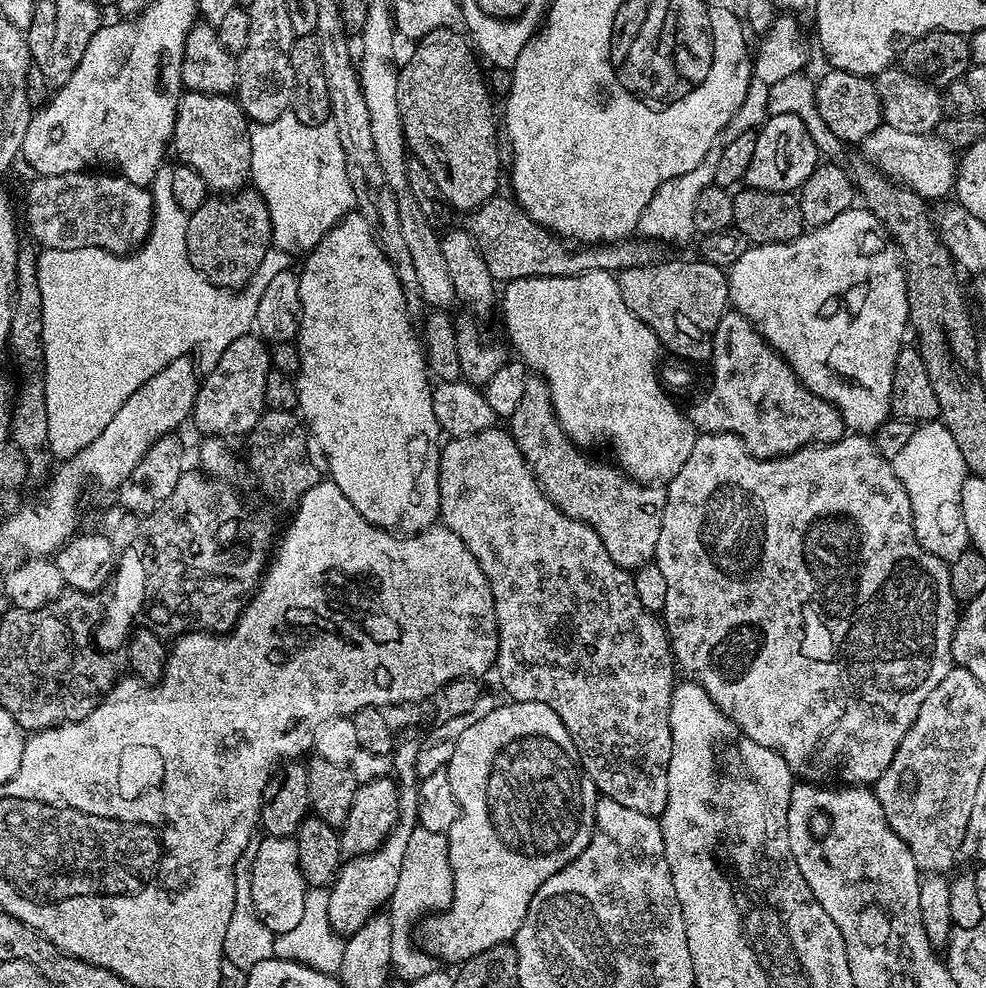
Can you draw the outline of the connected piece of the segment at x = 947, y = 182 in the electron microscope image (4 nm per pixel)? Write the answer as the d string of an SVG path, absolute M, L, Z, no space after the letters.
M881 123L879 128L860 141L858 151L863 159L889 180L899 182L932 202L947 192L949 195L956 183L957 157L953 149L935 134L902 134L902 130L894 130L894 126Z

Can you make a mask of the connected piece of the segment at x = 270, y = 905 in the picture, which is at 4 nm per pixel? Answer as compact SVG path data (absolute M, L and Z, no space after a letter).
M265 835L258 846L258 858L254 858L252 871L253 906L266 927L275 934L291 930L302 918L309 887L298 866L298 846L287 836Z

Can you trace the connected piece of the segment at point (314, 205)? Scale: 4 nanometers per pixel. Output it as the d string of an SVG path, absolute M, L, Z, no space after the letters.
M289 110L270 123L257 125L249 135L249 149L249 179L270 210L272 245L283 253L302 256L311 252L329 229L355 207L353 187L345 173L344 152L331 120L318 124L299 123Z

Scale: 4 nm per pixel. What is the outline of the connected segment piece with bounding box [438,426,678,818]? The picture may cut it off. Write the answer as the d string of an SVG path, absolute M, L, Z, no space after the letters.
M493 426L475 432L469 436L457 436L449 439L440 450L440 515L443 527L448 528L470 550L470 554L482 566L482 574L490 582L490 590L494 598L496 625L498 626L498 650L496 651L495 671L500 671L500 684L509 701L542 702L562 718L566 730L572 736L576 747L576 755L584 772L596 786L597 793L605 800L613 800L622 806L630 806L630 810L638 810L638 814L659 817L666 810L668 801L668 767L672 753L672 731L670 730L670 702L672 690L678 683L677 669L674 667L672 646L668 642L668 634L664 625L653 613L646 611L642 602L638 602L638 590L634 590L633 573L627 568L618 566L614 558L602 546L602 538L590 525L582 520L575 520L562 510L558 510L546 498L546 494L532 477L528 463L522 458L518 446L514 442L511 431L504 432L499 426Z

